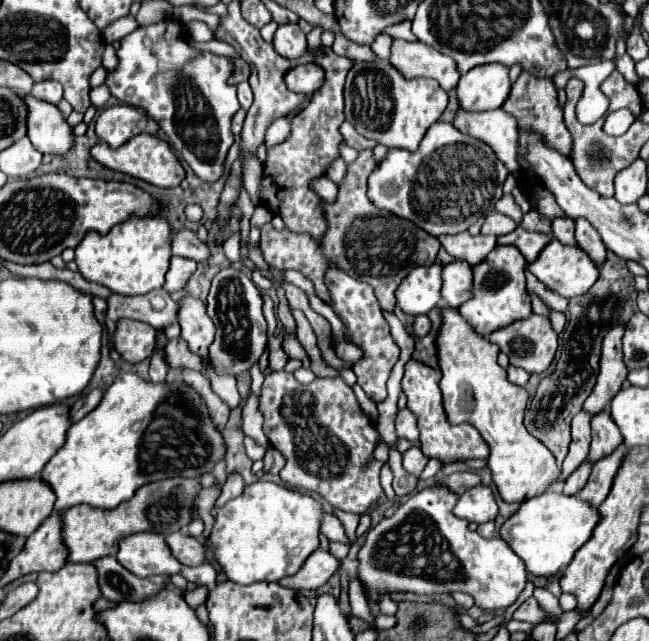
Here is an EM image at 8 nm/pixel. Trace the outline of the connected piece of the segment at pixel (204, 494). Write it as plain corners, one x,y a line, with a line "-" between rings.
215,487
215,489
203,489
203,491
199,493
199,499
197,499
197,513
199,513
199,517
205,521
205,528
202,533
204,545
206,545
206,540
210,536
213,528
211,509
213,509
213,503
215,503
215,499
219,497
219,493
221,493
219,487

